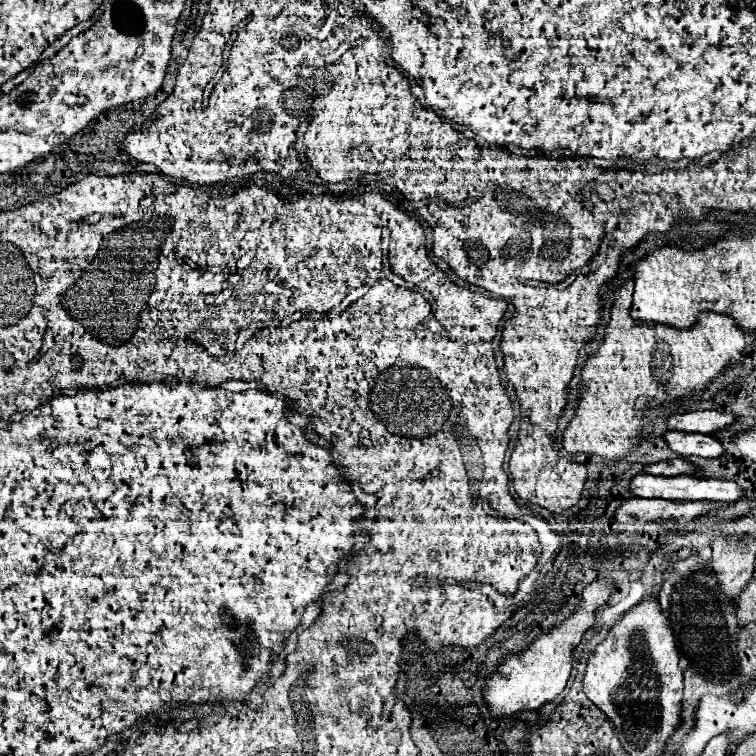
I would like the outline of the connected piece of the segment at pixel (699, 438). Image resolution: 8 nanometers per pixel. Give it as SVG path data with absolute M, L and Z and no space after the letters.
M669 431L665 435L665 441L667 441L669 449L673 449L681 457L699 455L699 457L705 457L705 459L717 459L717 457L725 455L725 449L721 447L721 443L711 435Z

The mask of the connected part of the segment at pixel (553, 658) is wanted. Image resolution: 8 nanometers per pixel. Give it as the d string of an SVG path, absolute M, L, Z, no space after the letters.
M599 579L591 583L583 591L583 603L575 615L571 615L563 627L557 627L553 633L539 635L539 639L523 653L509 655L505 663L499 665L495 675L487 677L485 699L489 703L489 711L495 717L513 715L525 709L541 709L547 703L553 703L557 695L565 689L571 669L573 669L573 651L581 643L587 629L595 625L595 611L611 601L611 593L617 589L613 579Z

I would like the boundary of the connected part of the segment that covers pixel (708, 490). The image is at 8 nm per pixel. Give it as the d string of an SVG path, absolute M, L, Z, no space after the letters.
M641 473L629 483L635 497L657 497L669 501L739 501L745 497L743 489L733 481L699 479L693 475L647 475Z

